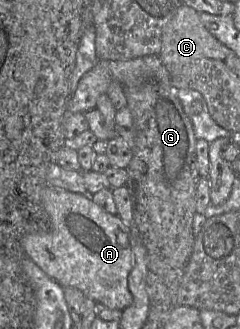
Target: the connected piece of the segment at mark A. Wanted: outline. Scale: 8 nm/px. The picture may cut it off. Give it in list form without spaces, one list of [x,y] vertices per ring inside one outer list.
[[[48,185],[42,190],[42,202],[51,227],[44,234],[27,234],[21,238],[24,254],[48,277],[62,287],[79,289],[85,297],[109,309],[124,310],[133,302],[128,276],[133,267],[132,225],[126,225],[118,215],[112,215],[83,195]]]

